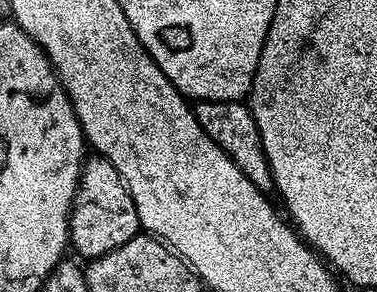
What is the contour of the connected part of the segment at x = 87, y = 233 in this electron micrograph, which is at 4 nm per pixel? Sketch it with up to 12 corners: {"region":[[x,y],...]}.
{"region":[[87,158],[70,241],[83,260],[132,241],[140,228],[126,182]]}

